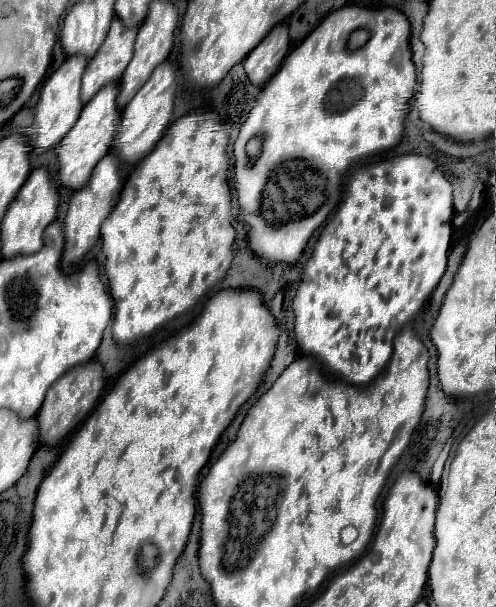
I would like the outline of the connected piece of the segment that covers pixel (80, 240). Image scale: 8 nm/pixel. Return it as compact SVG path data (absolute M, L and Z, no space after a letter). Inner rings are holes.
M108 153L94 167L94 171L90 175L90 181L82 189L74 191L74 195L72 195L70 203L68 203L66 219L64 219L64 239L66 239L66 243L64 243L62 263L66 267L78 265L84 259L84 255L92 249L92 245L96 243L96 239L100 235L100 225L102 225L104 217L108 217L108 213L114 209L114 205L118 201L118 195L120 195L120 189L122 189L118 163L120 163L118 157Z

